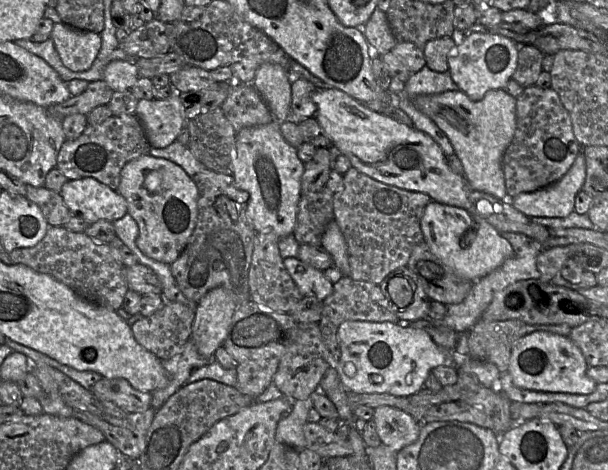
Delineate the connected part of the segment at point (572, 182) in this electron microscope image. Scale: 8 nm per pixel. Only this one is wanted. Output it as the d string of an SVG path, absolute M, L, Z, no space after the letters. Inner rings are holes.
M580 152L568 171L556 182L534 192L507 197L507 200L528 217L566 217L574 211L575 197L582 190L585 178L585 156Z

